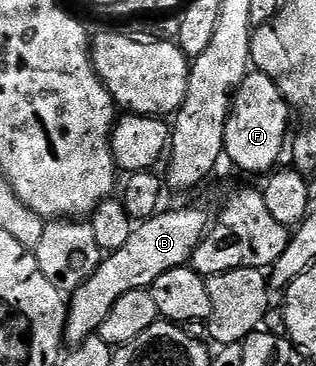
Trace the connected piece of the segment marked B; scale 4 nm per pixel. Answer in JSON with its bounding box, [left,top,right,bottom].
[65,208,212,346]

